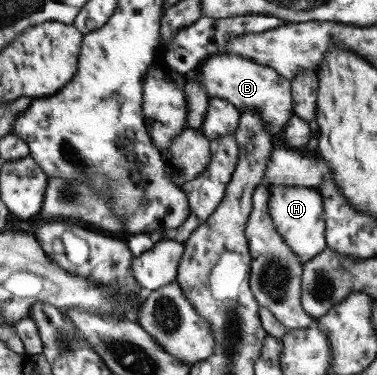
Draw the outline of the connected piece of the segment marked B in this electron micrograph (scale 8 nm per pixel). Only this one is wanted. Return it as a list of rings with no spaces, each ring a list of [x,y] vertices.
[[[216,53],[206,57],[198,66],[196,81],[208,98],[220,98],[229,102],[239,112],[241,109],[257,109],[263,126],[274,136],[292,115],[290,80],[283,78],[268,66],[263,66],[238,54]]]

